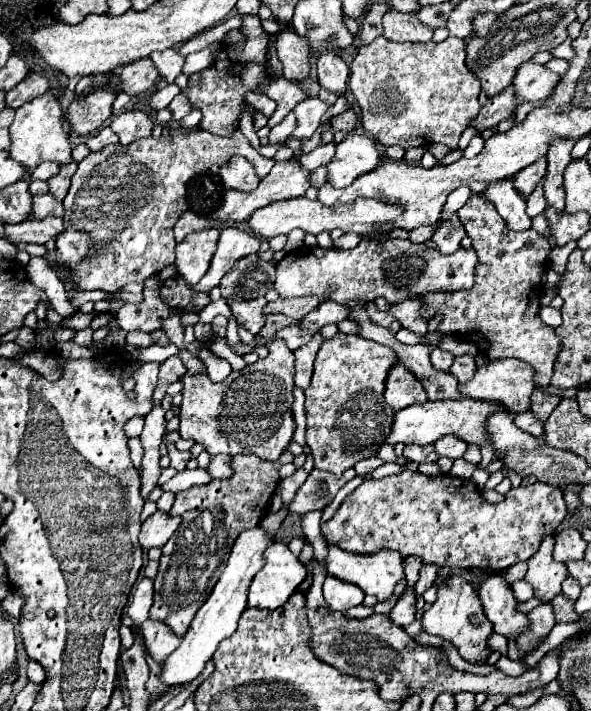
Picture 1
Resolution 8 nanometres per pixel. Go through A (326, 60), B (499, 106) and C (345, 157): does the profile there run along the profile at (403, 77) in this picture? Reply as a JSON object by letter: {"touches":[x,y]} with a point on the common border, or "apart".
{"A":{"touches":[348,78]},"B":{"touches":[474,117]},"C":{"touches":[373,137]}}

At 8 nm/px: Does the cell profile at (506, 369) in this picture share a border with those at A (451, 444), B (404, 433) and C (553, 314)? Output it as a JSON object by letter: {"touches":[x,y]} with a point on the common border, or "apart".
{"A":"apart","B":{"touches":[485,400]},"C":"apart"}

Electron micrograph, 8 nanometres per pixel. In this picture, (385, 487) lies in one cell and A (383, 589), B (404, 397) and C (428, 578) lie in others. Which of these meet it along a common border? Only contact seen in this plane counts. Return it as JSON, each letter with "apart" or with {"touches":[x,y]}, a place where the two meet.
{"A":{"touches":[366,553]},"B":"apart","C":{"touches":[431,563]}}

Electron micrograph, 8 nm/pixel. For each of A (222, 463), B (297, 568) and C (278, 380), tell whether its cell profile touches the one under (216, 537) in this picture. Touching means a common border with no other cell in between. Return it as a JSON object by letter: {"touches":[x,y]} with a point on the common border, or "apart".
{"A":{"touches":[228,476]},"B":"apart","C":{"touches":[259,457]}}

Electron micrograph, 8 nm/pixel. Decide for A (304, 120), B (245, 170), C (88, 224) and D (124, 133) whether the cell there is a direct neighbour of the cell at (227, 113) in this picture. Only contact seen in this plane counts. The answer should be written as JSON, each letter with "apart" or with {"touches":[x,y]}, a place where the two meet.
{"A":"apart","B":"apart","C":{"touches":[217,134]},"D":"apart"}

